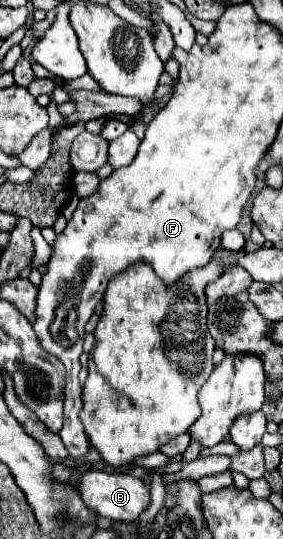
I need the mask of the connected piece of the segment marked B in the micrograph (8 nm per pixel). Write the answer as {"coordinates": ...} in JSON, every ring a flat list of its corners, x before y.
{"coordinates":[[89,470,77,480,75,490,79,492,83,504,91,512,111,518,111,520,135,522,139,518,139,514,149,506,149,488,143,484,143,480,133,478,129,474,121,474,121,472,109,474,103,470]]}

